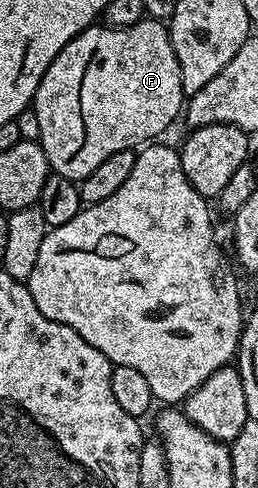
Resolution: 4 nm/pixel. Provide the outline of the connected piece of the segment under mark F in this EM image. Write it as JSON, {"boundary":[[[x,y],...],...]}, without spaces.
{"boundary":[[[146,19],[135,23],[131,27],[123,27],[122,29],[111,29],[104,23],[94,23],[89,28],[84,29],[79,35],[75,35],[75,39],[71,39],[71,43],[67,43],[67,47],[63,47],[63,51],[59,51],[59,55],[55,55],[51,67],[47,67],[47,71],[43,75],[43,79],[33,96],[31,108],[39,119],[39,135],[41,137],[39,144],[47,155],[50,170],[63,175],[71,182],[80,183],[84,177],[91,175],[91,171],[95,171],[95,167],[99,167],[99,163],[103,163],[103,159],[115,155],[115,151],[123,151],[124,149],[136,150],[138,147],[160,138],[157,136],[176,117],[178,120],[182,116],[183,102],[186,100],[186,97],[187,94],[185,94],[181,86],[179,59],[175,55],[175,47],[171,47],[171,39],[169,38],[166,22]]]}

